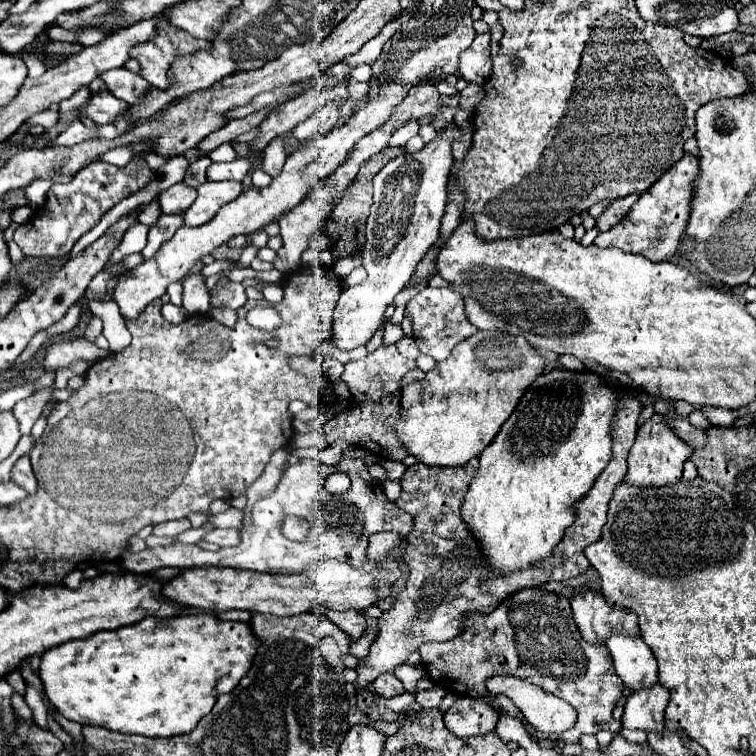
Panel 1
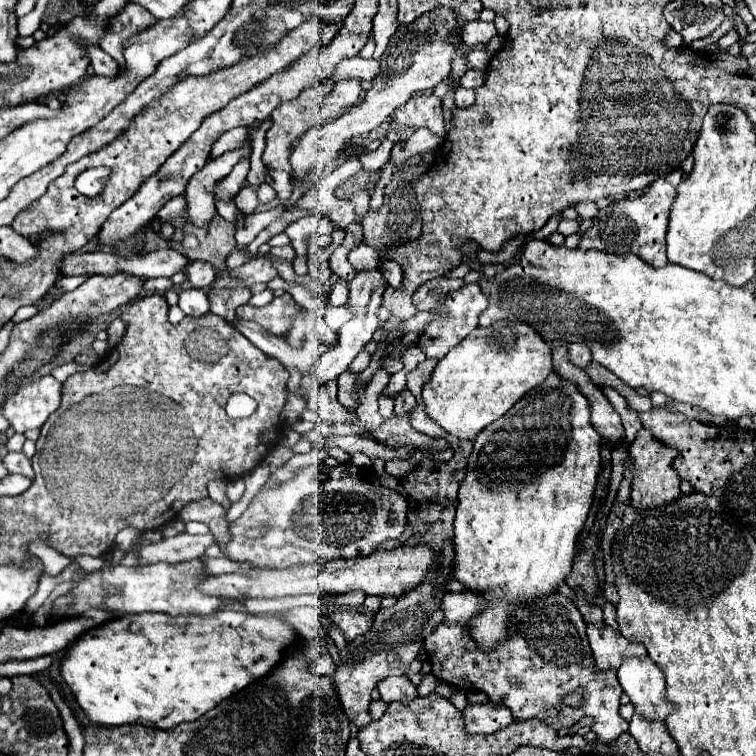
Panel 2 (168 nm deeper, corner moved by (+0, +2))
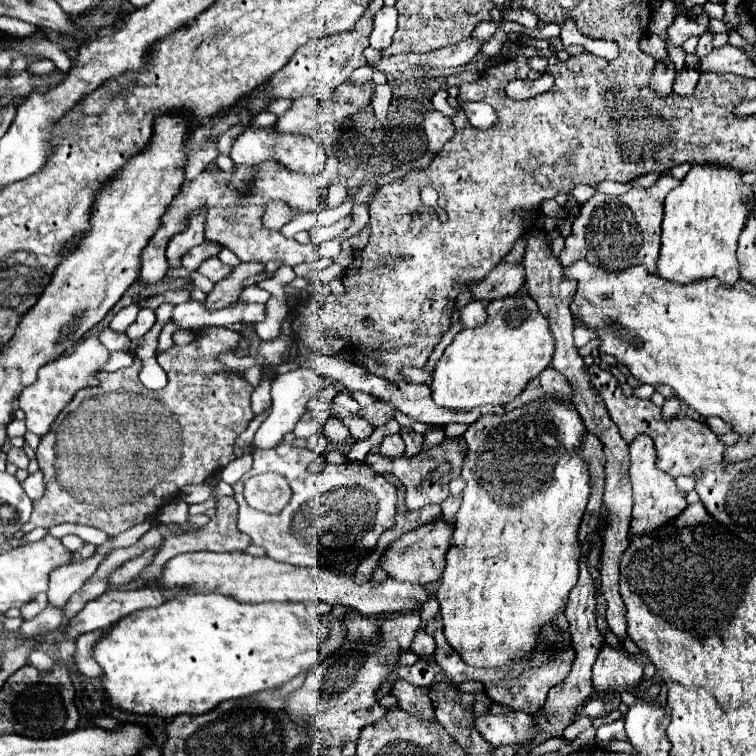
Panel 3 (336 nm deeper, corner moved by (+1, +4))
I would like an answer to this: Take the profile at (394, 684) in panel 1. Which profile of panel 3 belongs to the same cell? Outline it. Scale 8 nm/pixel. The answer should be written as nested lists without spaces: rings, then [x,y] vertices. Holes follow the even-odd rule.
[[[398,680],[390,694],[398,700],[398,706],[404,712],[420,716],[420,718],[434,718],[434,708],[430,702],[428,686],[414,686],[406,680]]]

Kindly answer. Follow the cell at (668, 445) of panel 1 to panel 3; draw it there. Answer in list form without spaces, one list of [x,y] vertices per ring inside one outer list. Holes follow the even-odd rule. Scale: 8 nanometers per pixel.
[[[638,434],[630,444],[630,480],[634,488],[634,508],[632,508],[632,528],[630,534],[644,534],[660,528],[674,516],[678,516],[686,506],[686,498],[680,494],[674,478],[656,468],[656,448],[646,434]]]

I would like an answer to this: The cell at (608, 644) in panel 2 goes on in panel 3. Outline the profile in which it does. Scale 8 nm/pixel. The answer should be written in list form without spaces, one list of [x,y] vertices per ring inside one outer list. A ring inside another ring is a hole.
[[[604,644],[592,668],[596,692],[626,692],[642,680],[642,664],[626,650]]]

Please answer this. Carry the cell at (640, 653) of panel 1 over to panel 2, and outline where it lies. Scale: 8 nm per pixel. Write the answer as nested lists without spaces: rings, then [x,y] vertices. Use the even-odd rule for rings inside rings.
[[[627,658],[619,672],[623,692],[629,696],[635,712],[643,714],[645,720],[665,722],[673,706],[665,698],[663,670],[651,658]]]

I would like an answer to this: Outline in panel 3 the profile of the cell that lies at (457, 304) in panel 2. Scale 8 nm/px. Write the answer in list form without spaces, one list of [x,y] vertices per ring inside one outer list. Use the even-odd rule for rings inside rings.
[[[498,264],[484,280],[474,282],[470,292],[478,302],[492,302],[512,296],[524,284],[524,268],[518,264]]]

